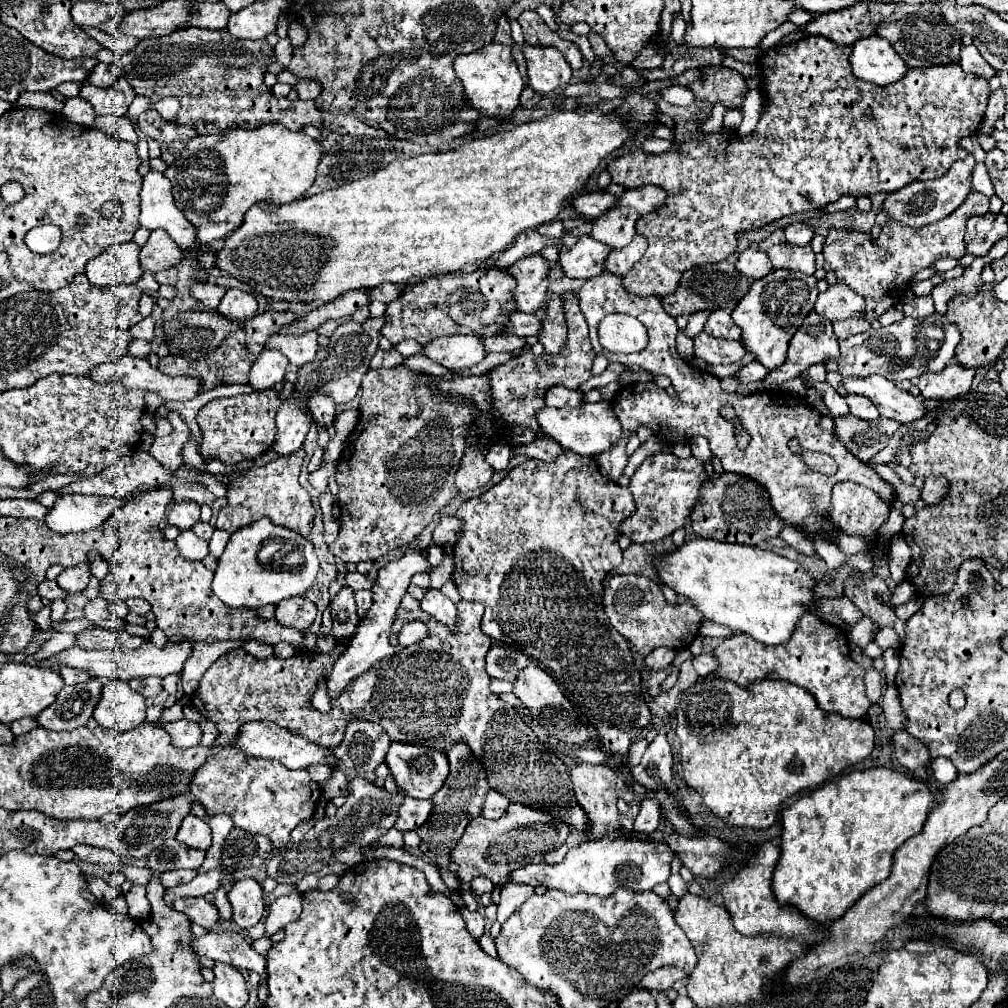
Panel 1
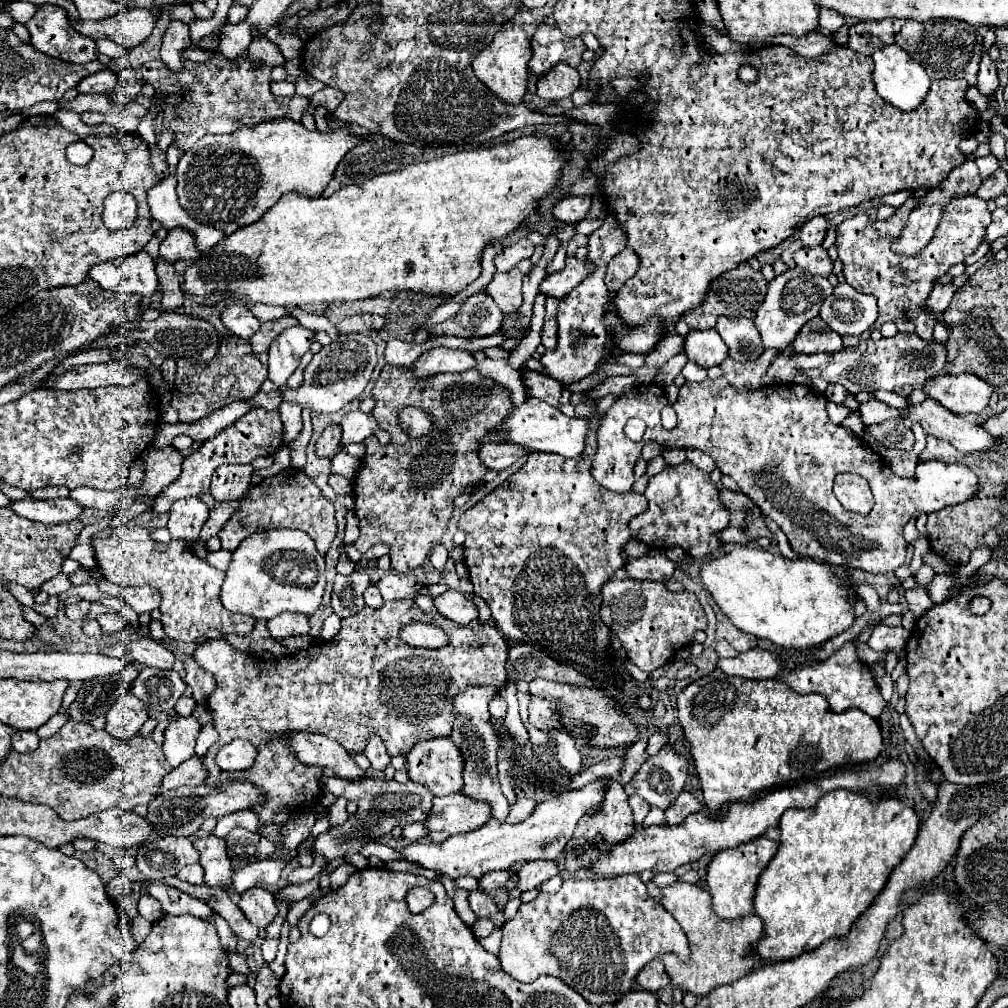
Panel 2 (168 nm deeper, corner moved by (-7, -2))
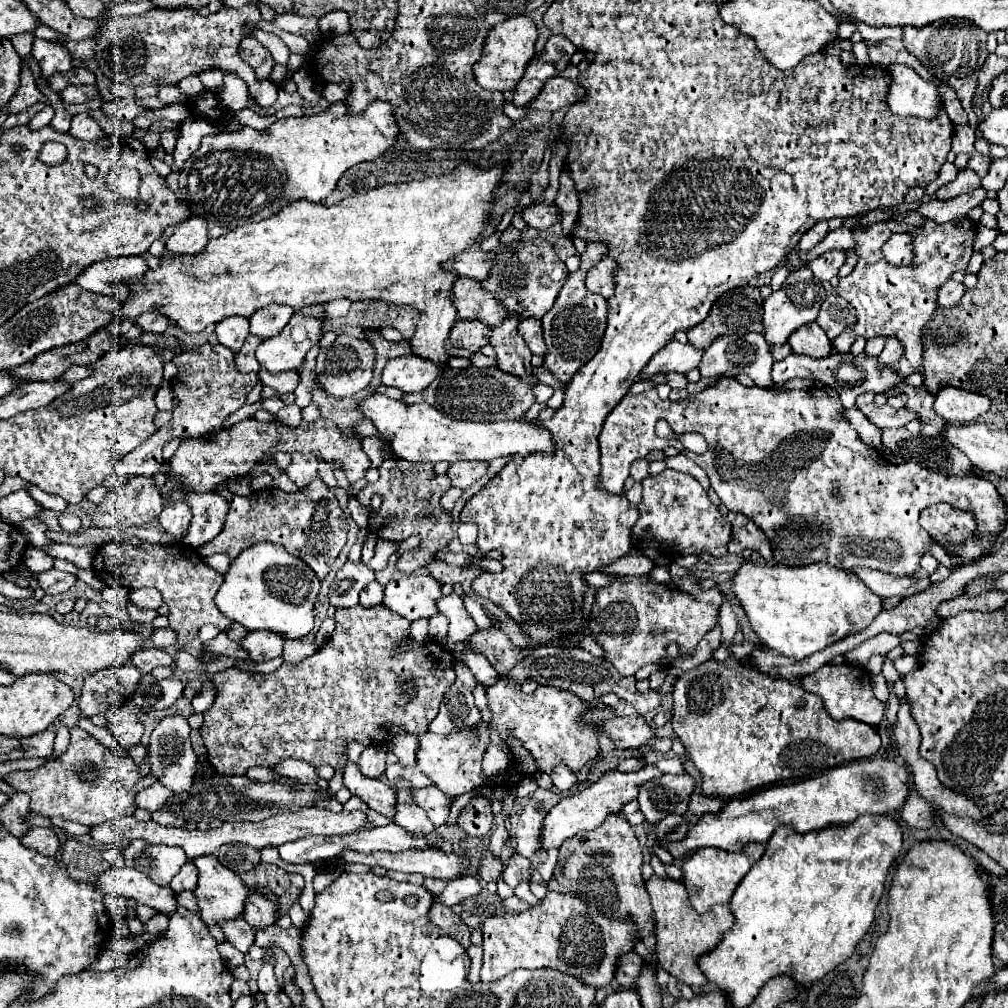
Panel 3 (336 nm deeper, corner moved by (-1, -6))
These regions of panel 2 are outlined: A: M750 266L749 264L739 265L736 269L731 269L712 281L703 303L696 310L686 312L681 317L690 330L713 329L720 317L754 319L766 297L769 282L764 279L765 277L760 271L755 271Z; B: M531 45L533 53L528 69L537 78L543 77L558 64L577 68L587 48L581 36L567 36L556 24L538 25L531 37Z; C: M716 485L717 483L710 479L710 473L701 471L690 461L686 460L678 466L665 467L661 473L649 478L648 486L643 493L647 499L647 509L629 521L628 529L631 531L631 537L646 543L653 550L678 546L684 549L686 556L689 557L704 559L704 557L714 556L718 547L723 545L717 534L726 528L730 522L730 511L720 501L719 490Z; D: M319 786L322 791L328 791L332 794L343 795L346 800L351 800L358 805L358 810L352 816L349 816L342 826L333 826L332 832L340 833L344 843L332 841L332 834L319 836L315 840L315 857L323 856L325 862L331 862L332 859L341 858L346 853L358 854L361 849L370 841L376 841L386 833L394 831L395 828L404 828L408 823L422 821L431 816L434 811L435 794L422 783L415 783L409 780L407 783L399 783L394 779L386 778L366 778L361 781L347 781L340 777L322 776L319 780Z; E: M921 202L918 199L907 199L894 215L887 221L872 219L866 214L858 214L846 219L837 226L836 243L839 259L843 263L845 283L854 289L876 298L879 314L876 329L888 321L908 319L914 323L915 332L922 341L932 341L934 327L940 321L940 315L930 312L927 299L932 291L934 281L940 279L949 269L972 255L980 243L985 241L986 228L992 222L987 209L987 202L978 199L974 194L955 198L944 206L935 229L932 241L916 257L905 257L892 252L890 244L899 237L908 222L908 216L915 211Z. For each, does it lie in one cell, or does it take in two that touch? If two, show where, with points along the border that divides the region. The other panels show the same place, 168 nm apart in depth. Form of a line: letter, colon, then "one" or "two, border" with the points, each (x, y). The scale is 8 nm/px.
A: one
B: one
C: one
D: one
E: one

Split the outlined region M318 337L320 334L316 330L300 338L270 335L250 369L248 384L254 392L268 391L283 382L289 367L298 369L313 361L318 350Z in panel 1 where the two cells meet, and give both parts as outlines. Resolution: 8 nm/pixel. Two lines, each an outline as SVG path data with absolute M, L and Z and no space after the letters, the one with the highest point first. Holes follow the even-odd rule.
M316 330L309 331L308 334L300 336L300 338L278 337L276 334L267 338L265 348L275 348L289 361L289 367L298 369L306 363L310 363L315 359L317 354L317 338L320 334Z
M264 348L250 369L248 384L254 392L268 391L283 382L288 368L289 361L281 351Z

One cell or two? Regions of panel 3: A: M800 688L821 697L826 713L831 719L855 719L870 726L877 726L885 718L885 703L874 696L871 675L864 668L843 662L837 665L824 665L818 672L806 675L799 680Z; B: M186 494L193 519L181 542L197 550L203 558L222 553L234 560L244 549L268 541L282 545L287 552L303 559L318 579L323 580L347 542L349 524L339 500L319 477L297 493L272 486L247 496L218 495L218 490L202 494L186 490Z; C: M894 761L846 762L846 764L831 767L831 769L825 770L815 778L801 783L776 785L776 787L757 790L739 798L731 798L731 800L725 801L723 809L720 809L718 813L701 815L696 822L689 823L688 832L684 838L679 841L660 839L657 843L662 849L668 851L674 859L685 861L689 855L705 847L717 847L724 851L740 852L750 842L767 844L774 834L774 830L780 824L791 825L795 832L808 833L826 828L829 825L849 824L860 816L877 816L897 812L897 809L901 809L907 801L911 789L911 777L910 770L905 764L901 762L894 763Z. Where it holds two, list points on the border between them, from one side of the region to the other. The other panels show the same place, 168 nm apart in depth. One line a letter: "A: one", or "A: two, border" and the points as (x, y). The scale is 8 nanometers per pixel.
A: one
B: two, border (226, 495), (229, 506), (220, 532), (196, 549)
C: one

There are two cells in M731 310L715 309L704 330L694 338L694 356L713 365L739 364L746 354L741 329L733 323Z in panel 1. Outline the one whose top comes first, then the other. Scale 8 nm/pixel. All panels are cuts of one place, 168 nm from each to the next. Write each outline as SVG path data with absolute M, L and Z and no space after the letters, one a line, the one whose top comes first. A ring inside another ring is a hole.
M715 309L704 325L705 333L717 338L741 340L741 329L733 323L730 313L731 310Z
M705 330L694 338L694 356L711 366L739 364L745 354L745 346L741 340L712 337Z

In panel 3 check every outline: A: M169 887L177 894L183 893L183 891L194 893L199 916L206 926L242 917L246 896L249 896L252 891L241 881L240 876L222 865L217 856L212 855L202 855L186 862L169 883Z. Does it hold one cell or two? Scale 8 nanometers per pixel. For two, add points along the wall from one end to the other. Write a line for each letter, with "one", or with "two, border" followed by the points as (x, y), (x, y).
A: two, border (191, 859), (197, 871), (197, 881), (193, 892)

